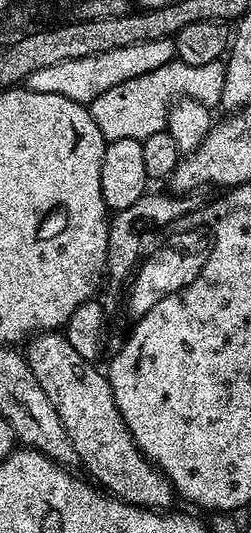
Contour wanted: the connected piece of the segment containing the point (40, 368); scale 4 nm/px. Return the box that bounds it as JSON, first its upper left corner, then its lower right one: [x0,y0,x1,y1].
[27,333,174,512]

